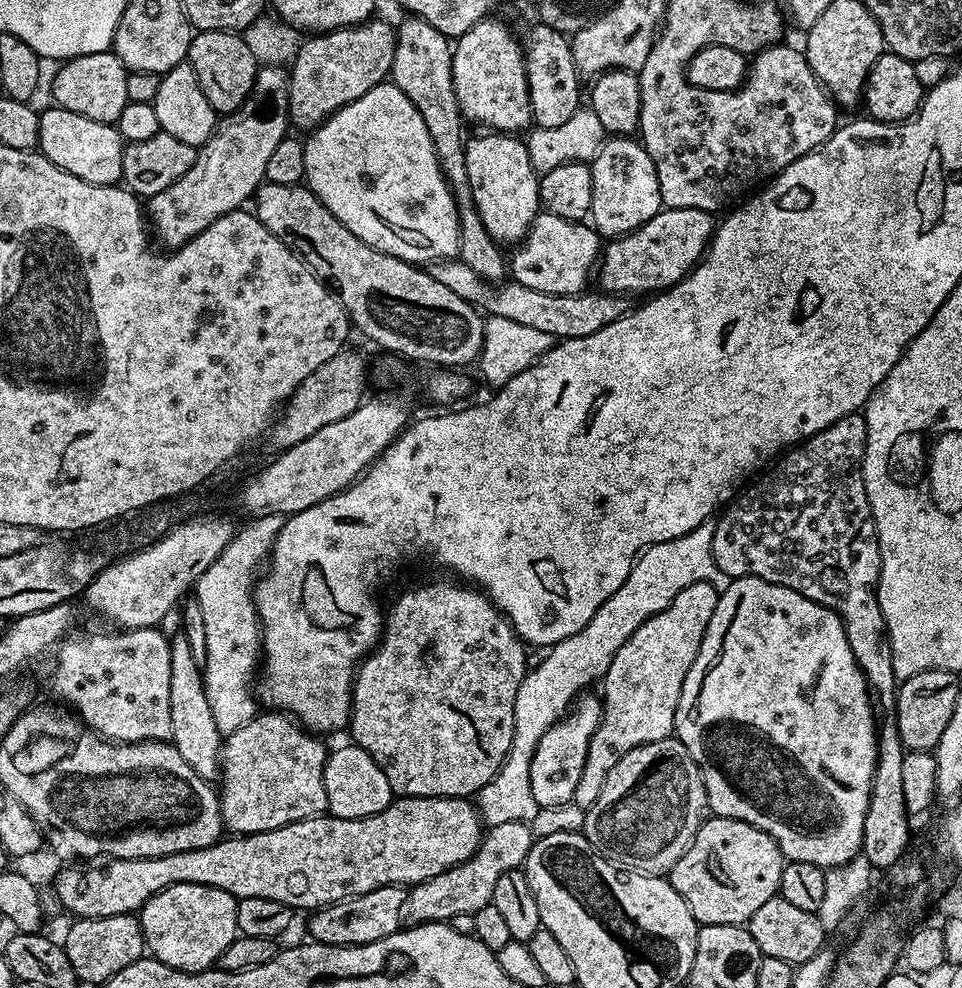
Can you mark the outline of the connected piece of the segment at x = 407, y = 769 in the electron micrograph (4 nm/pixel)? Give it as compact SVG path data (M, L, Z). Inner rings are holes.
M432 580L429 584L420 584L417 588L412 588L409 592L404 592L392 604L392 609L387 609L384 627L380 633L380 642L360 661L356 670L356 679L352 682L352 714L350 717L350 736L351 743L356 744L362 750L366 750L370 754L370 758L374 758L374 762L378 762L378 766L382 770L382 774L386 774L386 782L390 782L393 793L397 797L402 796L455 796L457 798L472 798L476 793L482 790L482 786L486 786L498 774L498 770L502 766L502 762L506 758L506 754L512 745L514 738L514 697L518 695L518 686L522 682L526 671L526 665L529 663L525 645L522 643L516 631L508 623L507 616L496 611L495 607L479 591L469 590L467 587L455 588L452 584L447 584L444 580Z

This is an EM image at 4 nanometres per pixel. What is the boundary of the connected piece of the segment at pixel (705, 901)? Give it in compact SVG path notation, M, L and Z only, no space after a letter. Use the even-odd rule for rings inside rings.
M709 815L692 844L674 862L666 879L682 894L697 925L747 925L748 919L772 896L780 891L780 879L786 861L780 847L758 826L725 816Z

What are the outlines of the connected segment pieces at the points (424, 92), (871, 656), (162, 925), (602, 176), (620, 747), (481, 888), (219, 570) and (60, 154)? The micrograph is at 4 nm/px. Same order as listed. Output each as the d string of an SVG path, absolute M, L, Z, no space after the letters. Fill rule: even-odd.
M419 18L404 19L408 20L402 21L396 28L396 53L394 54L394 62L390 73L391 83L396 84L398 90L402 90L402 94L406 94L406 98L410 98L410 102L414 102L414 106L418 106L418 114L422 114L422 122L426 122L426 130L430 130L430 142L434 142L436 160L440 164L440 173L444 175L444 180L448 183L448 189L451 190L452 196L456 200L456 208L460 212L458 214L458 222L460 223L458 259L466 266L470 266L470 270L474 270L474 274L478 274L483 280L489 282L503 281L506 276L505 249L497 241L493 240L492 235L486 230L486 226L476 209L476 203L470 190L470 182L466 178L466 150L464 149L466 121L460 114L458 100L454 94L454 82L452 81L453 45L450 43L449 37L443 36L438 30L434 30L434 26L430 26L430 22Z
M853 414L843 416L842 418L838 418L838 422L826 426L826 430L814 434L799 446L785 451L763 475L756 478L761 478L761 480L753 479L735 497L734 502L729 503L719 513L718 519L716 520L714 538L712 539L712 557L718 566L718 570L722 570L729 578L735 578L737 576L757 576L766 582L774 582L778 586L786 586L790 590L794 590L798 594L802 594L822 606L826 606L831 612L837 612L840 616L840 621L844 623L850 648L854 650L854 658L858 662L858 666L864 671L864 678L868 681L868 687L871 695L874 697L875 703L878 705L879 711L881 713L883 713L882 711L891 713L896 706L898 681L894 674L894 666L892 665L892 647L890 646L888 633L884 627L884 615L876 597L876 588L880 585L880 543L876 537L876 523L872 517L870 502L866 498L866 486L864 485L864 443L866 442L867 433L868 427L866 426L863 415Z
M178 883L160 891L141 908L138 919L143 930L145 949L149 955L183 972L203 972L211 969L220 959L230 942L239 935L237 930L237 899L218 887Z
M612 136L605 139L598 154L590 162L594 178L591 223L604 238L619 238L638 226L650 222L662 210L662 194L658 174L650 154L639 139Z
M705 580L686 586L666 610L646 618L646 622L630 634L618 654L614 654L610 670L606 670L602 681L604 692L598 730L594 730L590 738L586 766L582 766L571 803L585 810L594 806L598 794L602 794L606 774L614 770L622 754L630 754L630 750L638 746L666 740L673 735L682 682L686 682L686 674L694 658L698 658L706 626L710 626L710 618L714 618L714 606L718 606L719 597L718 589Z
M502 822L502 826L488 828L486 835L481 839L478 850L467 860L442 874L438 874L429 880L423 880L420 884L411 885L408 892L406 905L407 919L412 922L449 922L456 914L472 914L482 910L482 906L491 904L494 886L502 874L517 871L528 858L528 852L532 849L534 835L528 824L522 822Z
M258 516L247 521L245 528L241 527L231 542L214 558L214 562L202 574L196 583L194 595L201 604L202 617L206 628L206 662L202 667L206 702L210 702L210 714L214 714L214 723L218 726L221 737L234 734L238 726L246 726L258 714L258 700L254 695L254 677L262 660L262 625L256 614L254 589L266 561L272 551L276 535L282 530L284 520L280 516Z
M59 106L43 109L40 112L39 151L54 166L82 178L91 184L119 185L122 180L122 158L125 139L115 124L94 122L94 118L82 118L82 114L72 114Z

